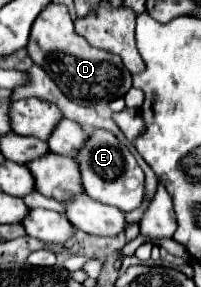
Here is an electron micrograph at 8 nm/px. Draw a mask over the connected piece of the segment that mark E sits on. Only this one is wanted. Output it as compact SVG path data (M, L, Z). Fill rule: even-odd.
M98 129L90 135L86 145L76 157L82 173L82 183L86 193L106 205L114 205L122 211L134 211L144 201L144 171L138 167L134 155L122 145L112 133Z

